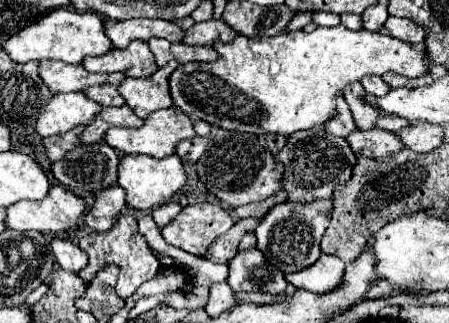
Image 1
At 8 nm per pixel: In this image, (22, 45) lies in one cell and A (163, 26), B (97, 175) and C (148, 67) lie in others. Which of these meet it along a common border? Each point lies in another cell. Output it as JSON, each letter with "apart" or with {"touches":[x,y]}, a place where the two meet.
{"A":{"touches":[107,37]},"B":"apart","C":{"touches":[96,55]}}

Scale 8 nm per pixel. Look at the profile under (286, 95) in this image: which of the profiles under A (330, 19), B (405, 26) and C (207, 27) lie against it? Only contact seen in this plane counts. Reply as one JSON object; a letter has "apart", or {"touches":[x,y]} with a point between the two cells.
{"A":{"touches":[329,27]},"B":{"touches":[394,37]},"C":{"touches":[223,41]}}

